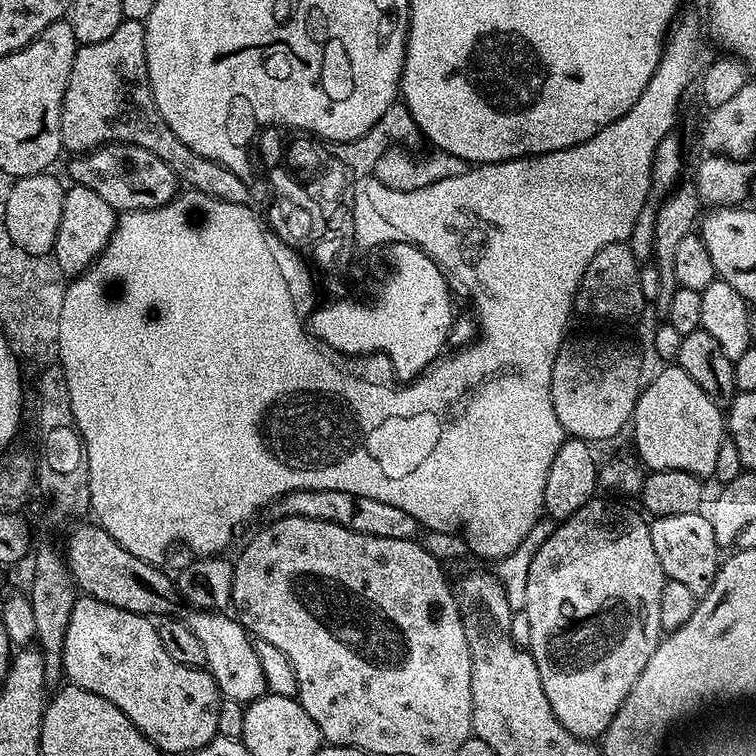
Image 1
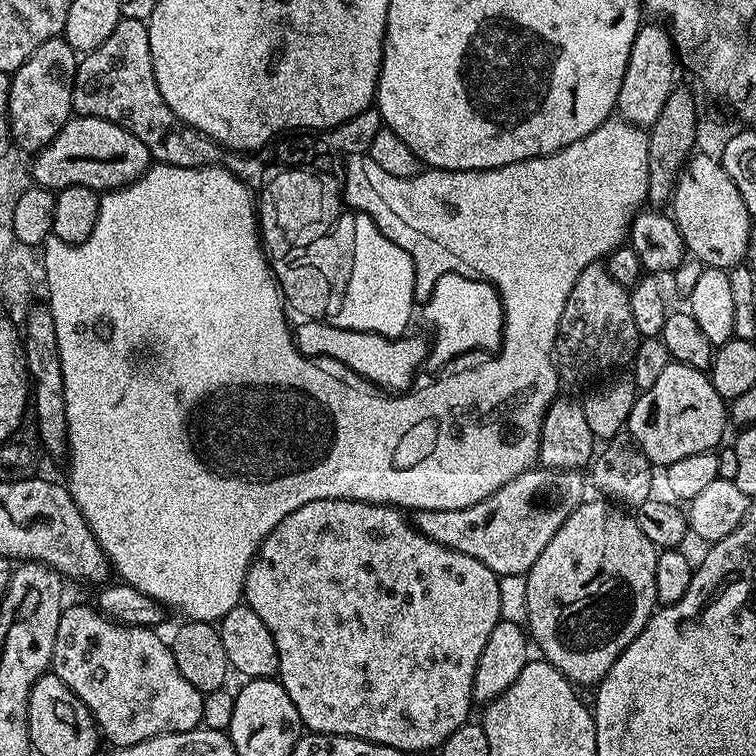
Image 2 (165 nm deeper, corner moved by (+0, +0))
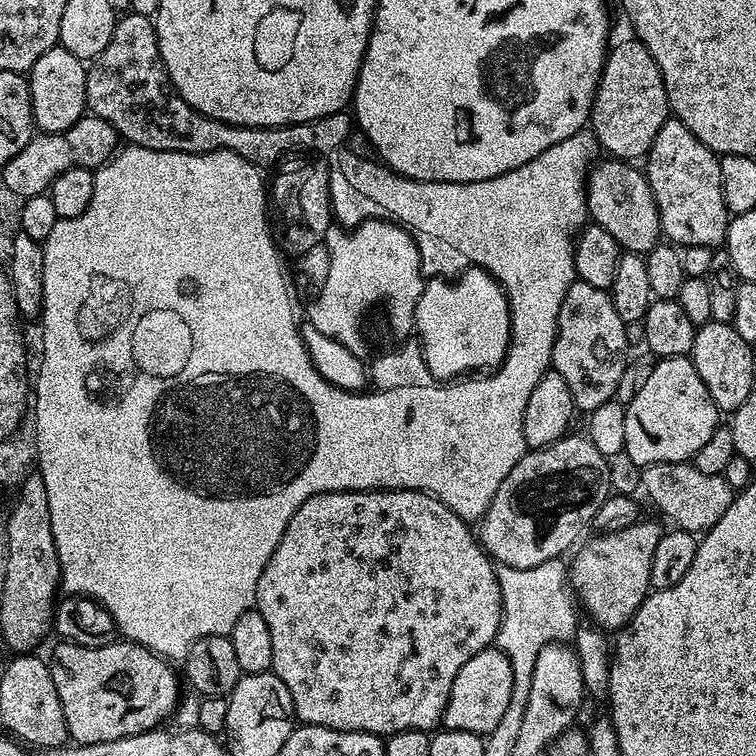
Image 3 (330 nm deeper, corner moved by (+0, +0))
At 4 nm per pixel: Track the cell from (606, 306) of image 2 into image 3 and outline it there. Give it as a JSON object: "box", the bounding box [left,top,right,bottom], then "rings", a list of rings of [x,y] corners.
{"box":[552,280,629,414],"rings":[[[576,280],[566,290],[562,310],[558,310],[552,368],[566,380],[581,413],[590,414],[617,395],[628,364],[628,332],[629,325],[618,318],[618,310],[614,310],[612,297],[605,289]]]}

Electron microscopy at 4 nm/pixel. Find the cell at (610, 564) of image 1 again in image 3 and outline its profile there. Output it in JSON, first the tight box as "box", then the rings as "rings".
{"box":[570,518,662,630],"rings":[[[641,518],[634,526],[626,526],[626,530],[600,534],[595,537],[597,540],[585,539],[579,545],[580,553],[572,564],[570,560],[570,587],[579,607],[588,611],[587,619],[597,628],[619,630],[631,622],[652,588],[650,565],[661,535],[662,528],[654,521]]]}

